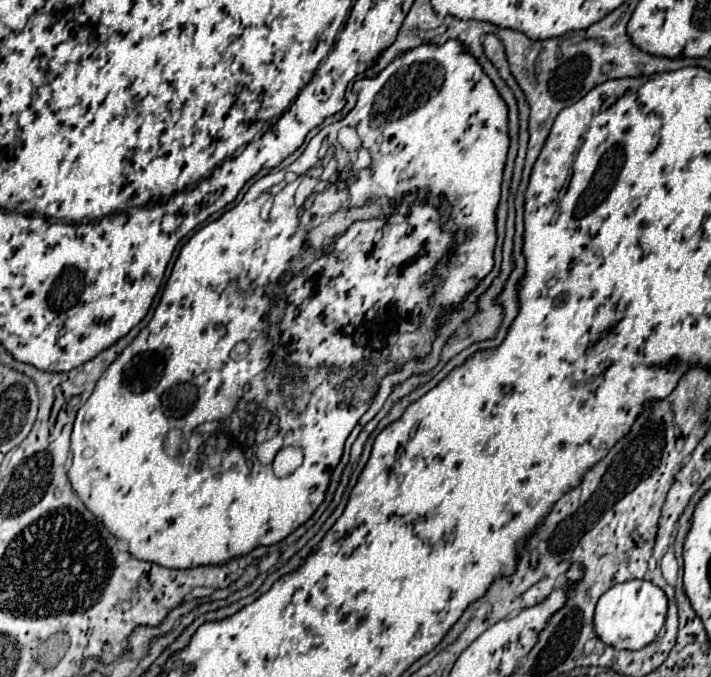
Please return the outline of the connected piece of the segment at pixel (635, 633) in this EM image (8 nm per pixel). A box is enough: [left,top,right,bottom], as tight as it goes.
[595,580,667,650]

